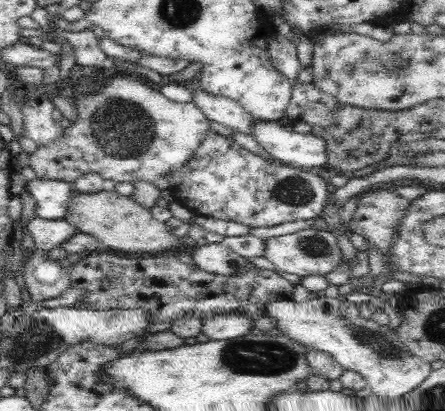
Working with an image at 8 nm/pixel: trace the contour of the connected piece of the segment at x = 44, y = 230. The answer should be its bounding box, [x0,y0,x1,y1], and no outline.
[27,216,78,252]

